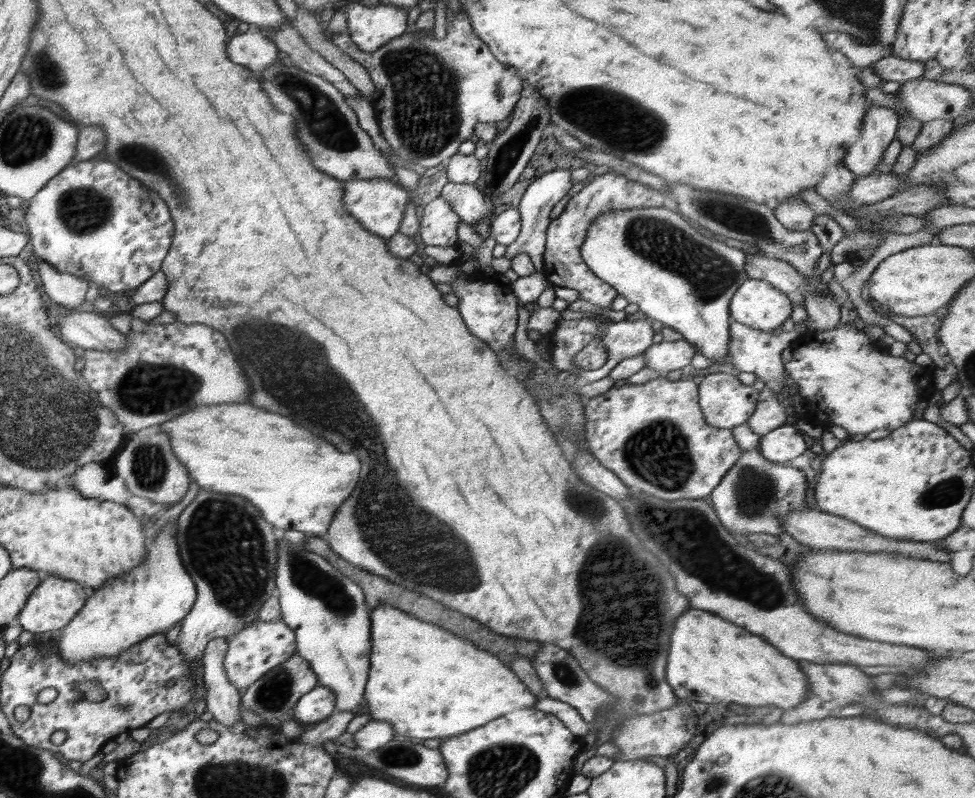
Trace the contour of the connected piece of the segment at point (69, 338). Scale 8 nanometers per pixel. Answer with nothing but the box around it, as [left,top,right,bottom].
[58,311,126,351]

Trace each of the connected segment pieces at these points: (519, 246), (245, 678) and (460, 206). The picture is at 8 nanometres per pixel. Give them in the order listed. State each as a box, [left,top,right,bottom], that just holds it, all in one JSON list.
[[503,170,572,272],[224,618,296,688],[440,181,500,225]]

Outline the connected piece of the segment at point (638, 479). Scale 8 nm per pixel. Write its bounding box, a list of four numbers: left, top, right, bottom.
[585,377,742,500]

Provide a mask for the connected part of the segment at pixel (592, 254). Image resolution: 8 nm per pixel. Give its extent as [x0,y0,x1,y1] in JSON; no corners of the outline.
[580,208,746,365]

